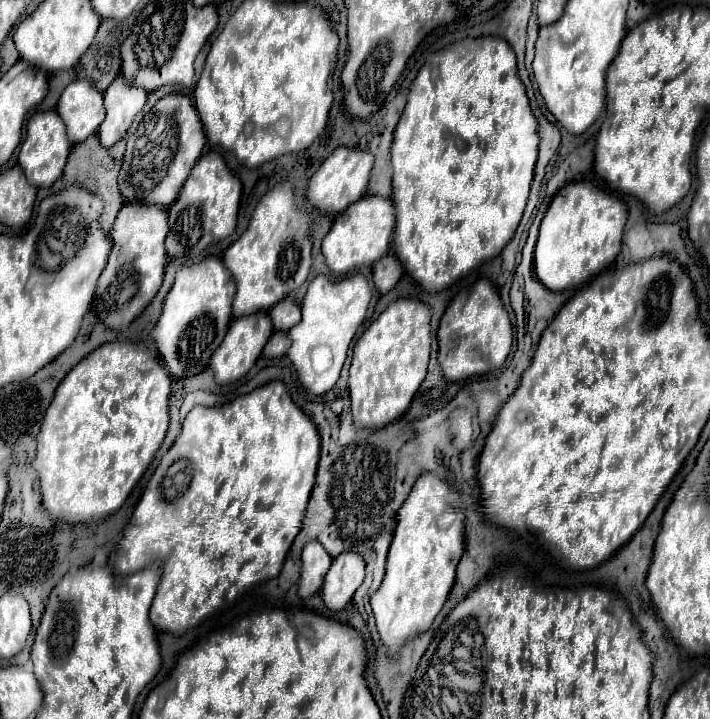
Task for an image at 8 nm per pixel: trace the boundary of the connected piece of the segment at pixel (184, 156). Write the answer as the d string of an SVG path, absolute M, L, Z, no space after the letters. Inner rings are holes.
M170 94L158 100L156 106L140 120L136 132L128 138L128 148L118 174L118 186L126 202L160 204L168 208L200 158L204 144L204 128L186 94Z

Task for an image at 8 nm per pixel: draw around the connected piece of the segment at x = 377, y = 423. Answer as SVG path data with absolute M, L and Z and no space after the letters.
M412 298L392 302L358 338L350 364L348 392L356 428L378 430L400 418L418 392L430 360L430 308Z

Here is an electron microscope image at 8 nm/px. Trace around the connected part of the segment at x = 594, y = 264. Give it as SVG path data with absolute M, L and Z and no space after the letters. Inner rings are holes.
M570 182L554 196L542 224L534 252L534 272L548 290L566 290L586 284L606 270L618 256L626 226L626 206L592 182Z

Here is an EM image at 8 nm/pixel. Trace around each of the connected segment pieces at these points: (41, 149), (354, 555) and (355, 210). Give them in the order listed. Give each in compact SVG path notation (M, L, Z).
M56 110L32 114L26 126L26 138L18 154L18 164L22 166L28 180L32 180L32 184L36 186L52 186L62 176L68 154L70 154L70 142L64 132L64 122L60 120L60 116L56 116Z
M342 552L332 560L332 566L324 578L322 598L324 604L338 612L342 610L364 580L364 558L358 552Z
M364 196L356 204L352 204L346 212L334 218L330 232L324 236L322 252L326 256L328 268L334 276L344 276L354 268L370 266L380 260L388 248L394 230L394 204L390 198L380 196Z

